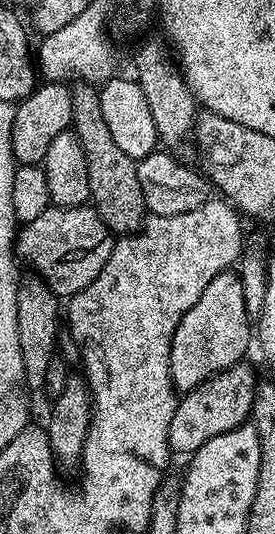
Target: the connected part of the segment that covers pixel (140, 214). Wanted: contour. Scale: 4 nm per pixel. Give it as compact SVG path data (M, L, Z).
M82 80L78 81L77 85L73 84L71 89L71 130L85 150L93 206L112 233L120 236L136 232L142 227L147 214L144 194L137 176L138 163L129 158L129 154L122 153L122 149L118 148L117 142L110 135L109 126L102 117L98 89Z

